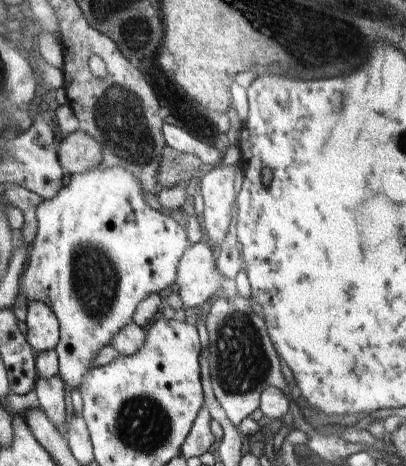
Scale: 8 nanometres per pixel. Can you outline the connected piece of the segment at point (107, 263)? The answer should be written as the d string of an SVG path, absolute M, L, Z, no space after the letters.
M99 166L82 175L70 176L70 184L63 188L52 199L44 199L35 209L38 222L38 233L32 242L32 248L28 250L28 262L22 272L19 281L19 294L27 298L27 303L39 301L46 304L59 323L59 342L55 352L59 359L59 376L61 380L72 391L72 404L74 413L83 414L83 403L79 387L84 376L94 367L93 359L97 356L100 348L111 345L112 338L116 333L121 332L128 324L133 322L133 315L136 308L143 303L146 297L158 293L165 295L169 291L169 286L175 283L177 267L182 254L190 246L186 228L175 222L169 214L164 215L161 211L156 211L144 201L144 192L140 182L124 168L108 168L101 170Z

